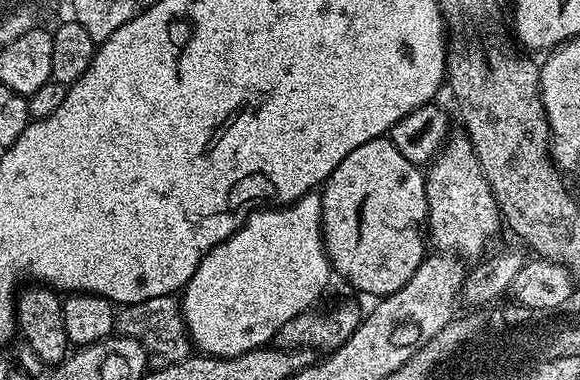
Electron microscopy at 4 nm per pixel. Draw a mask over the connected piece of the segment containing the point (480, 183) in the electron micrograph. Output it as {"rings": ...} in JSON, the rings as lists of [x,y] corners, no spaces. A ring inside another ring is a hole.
{"rings":[[[464,135],[450,136],[443,148],[447,150],[447,163],[440,152],[433,158],[425,173],[429,208],[427,233],[440,252],[460,255],[465,259],[477,259],[486,252],[484,249],[496,235],[497,228],[502,228],[501,212],[497,209],[497,200],[483,175],[469,138]]]}

